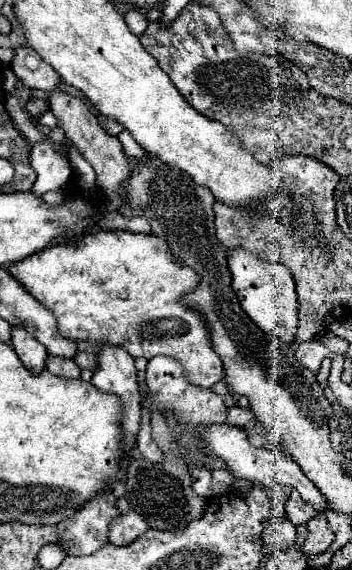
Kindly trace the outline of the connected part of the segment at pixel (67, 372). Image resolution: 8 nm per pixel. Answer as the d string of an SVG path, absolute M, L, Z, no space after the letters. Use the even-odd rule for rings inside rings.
M48 356L46 358L46 368L48 368L48 372L52 372L56 376L62 376L62 378L78 378L80 376L80 368L70 358Z

